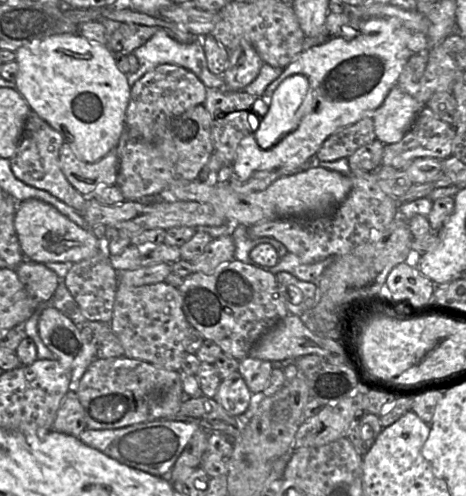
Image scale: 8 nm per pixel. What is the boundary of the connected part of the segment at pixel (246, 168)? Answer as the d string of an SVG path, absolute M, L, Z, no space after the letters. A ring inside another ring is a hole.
M371 17L367 20L362 20L362 22L360 23L359 31L355 33L351 38L346 38L343 36L333 37L326 40L322 44L313 46L309 48L308 50L303 51L297 58L295 58L290 64L288 64L284 68L282 74L277 79L275 79L272 83L269 84L263 96L259 97L259 98L263 98L262 102L266 106L268 106L268 110L269 110L269 104L270 104L272 95L278 89L278 87L283 83L283 81L293 75L302 74L308 78L308 82L309 82L309 89L303 100L303 109L304 109L303 118L301 119L300 123L297 125L297 127L293 131L291 131L289 134L284 136L281 140L279 140L275 145L273 145L269 149L262 149L259 147L255 139L255 132L241 139L240 145L238 146L236 151L235 161L231 165L235 176L239 180L248 180L255 172L258 172L258 171L270 171L270 170L275 170L278 168L286 168L286 169L298 168L305 162L310 161L311 159L314 159L316 156L316 153L318 152L318 150L320 149L324 141L333 133L335 133L337 130L350 126L352 124L355 124L356 122L361 120L363 117L371 116L372 113L382 105L382 103L384 102L391 88L398 83L398 79L402 69L404 68L406 64L408 64L409 58L414 54L414 52L412 52L407 47L407 43L412 32L413 31L405 27L397 17Z

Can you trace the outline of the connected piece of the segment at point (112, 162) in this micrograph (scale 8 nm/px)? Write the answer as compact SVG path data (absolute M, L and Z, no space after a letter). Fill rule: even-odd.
M65 142L59 151L59 163L69 183L85 197L92 197L92 193L98 187L116 184L119 171L116 148L99 161L87 163L76 155L69 143Z

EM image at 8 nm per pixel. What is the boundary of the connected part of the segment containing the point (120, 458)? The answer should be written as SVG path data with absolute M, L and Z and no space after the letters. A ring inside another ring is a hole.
M155 420L115 429L86 428L78 438L121 464L168 479L176 460L198 429L199 426L194 423Z

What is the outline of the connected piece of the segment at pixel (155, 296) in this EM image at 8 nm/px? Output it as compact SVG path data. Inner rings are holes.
M166 282L143 286L118 283L110 327L121 343L125 357L139 359L168 371L181 371L186 354L185 338L191 326L182 309L180 292L174 286Z

